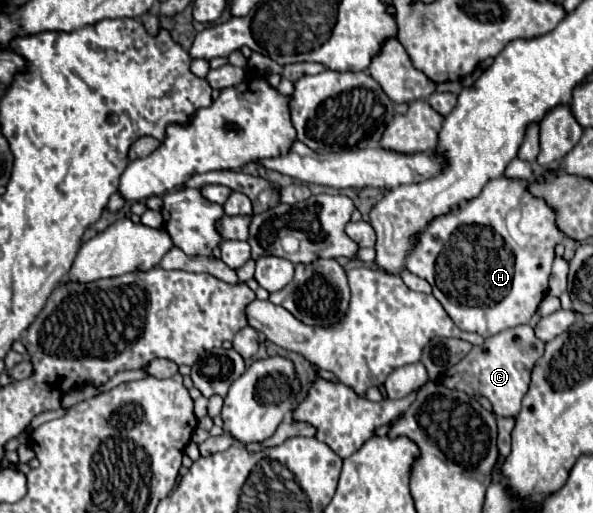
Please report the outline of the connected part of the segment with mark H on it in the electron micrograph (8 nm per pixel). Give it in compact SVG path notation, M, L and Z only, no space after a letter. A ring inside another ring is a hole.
M499 177L489 181L479 197L467 201L463 207L447 215L429 223L429 227L423 231L417 247L407 257L407 269L431 283L433 295L441 301L453 323L463 331L475 331L481 337L493 337L505 329L529 323L529 319L535 315L541 299L547 293L547 279L555 259L553 249L557 243L565 239L565 235L555 225L553 209L543 199L535 199L527 191L527 181L513 181L507 177ZM513 209L521 211L519 229L525 235L523 245L519 245L509 235L505 225L505 217Z

